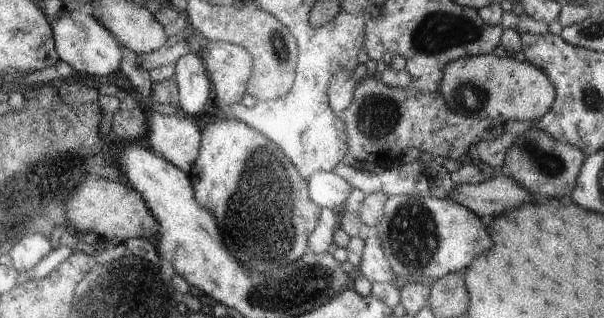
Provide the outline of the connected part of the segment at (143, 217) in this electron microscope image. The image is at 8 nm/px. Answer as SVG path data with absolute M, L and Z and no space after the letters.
M86 176L78 180L78 188L74 188L64 200L64 226L68 233L94 234L98 239L125 242L132 238L155 240L156 220L150 216L148 208L140 200L140 196L128 188L125 182L117 182L101 176Z

